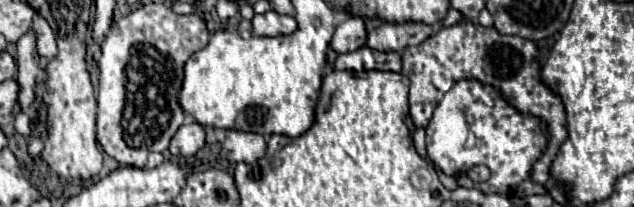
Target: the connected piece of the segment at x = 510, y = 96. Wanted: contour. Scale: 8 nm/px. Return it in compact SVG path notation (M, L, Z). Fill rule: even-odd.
M461 21L457 25L445 27L439 33L431 35L425 43L411 47L403 53L403 75L411 81L409 91L409 105L413 123L425 127L431 119L431 113L437 101L443 99L447 89L453 87L455 81L461 79L479 79L487 85L499 87L507 101L511 101L521 113L533 113L535 117L543 119L549 125L549 149L545 155L533 165L531 179L547 185L551 181L551 165L559 153L559 147L567 139L567 121L565 121L565 107L557 93L553 93L541 81L541 67L537 61L537 45L529 39L517 35L501 35L493 27L481 27L479 23Z

